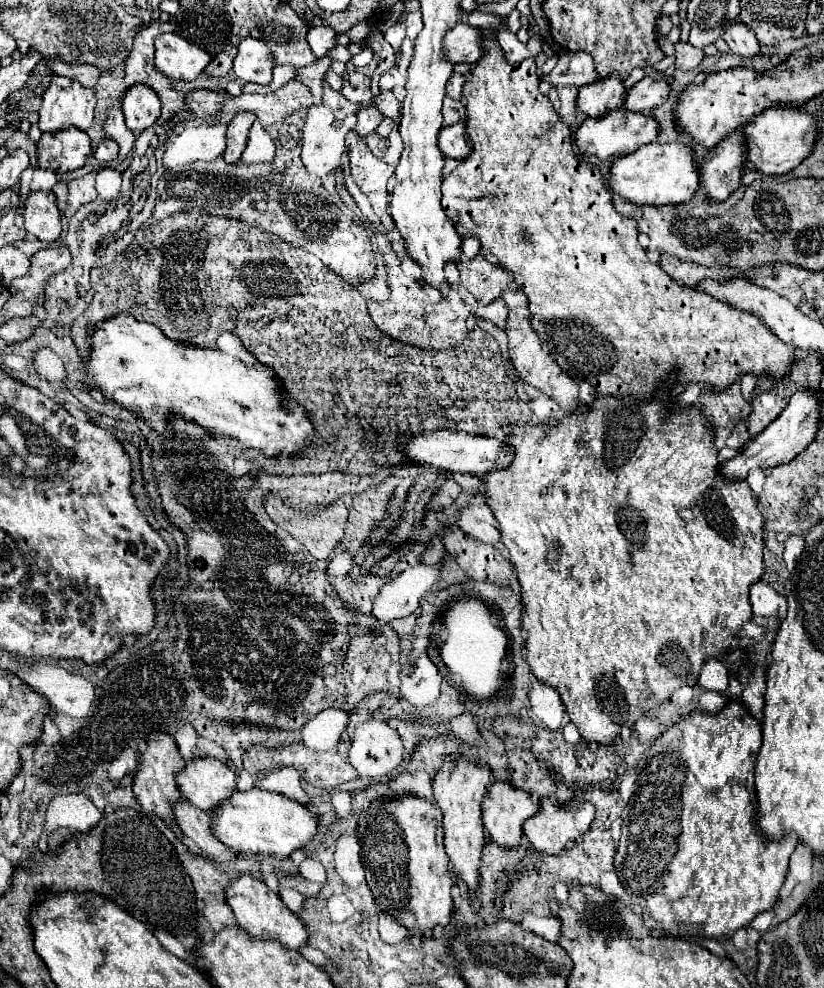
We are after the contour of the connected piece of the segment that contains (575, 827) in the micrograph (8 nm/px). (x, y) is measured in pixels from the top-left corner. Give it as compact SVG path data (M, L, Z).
M544 797L540 801L540 809L526 821L524 825L524 835L528 837L530 845L534 845L534 849L548 853L548 855L558 855L564 847L568 847L576 837L584 835L590 829L590 823L594 819L594 805L588 801L580 801L580 803L566 803L560 805L558 801Z

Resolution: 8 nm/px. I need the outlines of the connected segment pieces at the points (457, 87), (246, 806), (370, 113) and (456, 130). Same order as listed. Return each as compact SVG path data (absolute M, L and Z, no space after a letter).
M454 73L454 75L450 77L450 83L448 83L446 93L448 93L452 99L462 99L462 87L464 87L464 83L466 83L466 77Z
M258 787L244 793L236 791L232 797L222 801L210 817L212 835L230 851L252 855L264 853L276 855L278 859L286 859L292 851L308 845L316 833L316 825L316 815L312 815L302 803L296 803L284 795L262 791Z
M368 105L368 107L362 107L358 111L358 123L356 123L356 131L360 137L368 137L372 131L376 131L376 127L382 123L384 115L374 107L374 105Z
M458 121L456 125L444 127L438 137L438 145L446 157L452 157L452 159L468 157L472 151L472 141L466 135L464 121Z

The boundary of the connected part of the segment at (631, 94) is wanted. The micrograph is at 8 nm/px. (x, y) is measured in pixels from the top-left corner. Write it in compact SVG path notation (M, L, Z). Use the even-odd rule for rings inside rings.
M650 73L640 83L636 83L632 89L628 89L628 99L624 107L636 113L648 113L654 107L662 105L670 93L670 79L662 73Z

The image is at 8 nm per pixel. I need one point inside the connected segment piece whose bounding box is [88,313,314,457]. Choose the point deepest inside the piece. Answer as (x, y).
(226, 390)

